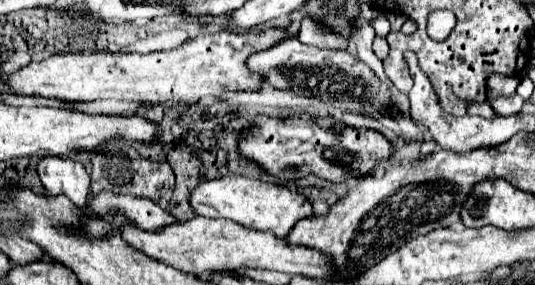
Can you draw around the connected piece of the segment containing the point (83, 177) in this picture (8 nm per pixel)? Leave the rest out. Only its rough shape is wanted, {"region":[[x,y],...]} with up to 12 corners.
{"region":[[43,157],[37,173],[49,195],[87,205],[89,173],[67,157]]}

